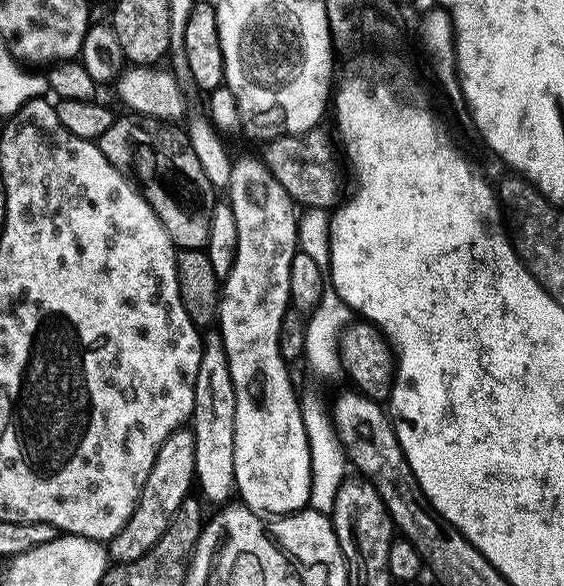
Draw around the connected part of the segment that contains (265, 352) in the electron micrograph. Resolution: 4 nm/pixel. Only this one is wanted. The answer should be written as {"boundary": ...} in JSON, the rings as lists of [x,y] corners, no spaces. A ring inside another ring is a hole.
{"boundary":[[[245,158],[239,161],[233,167],[233,174],[230,176],[230,182],[227,187],[227,201],[235,212],[235,228],[237,229],[237,255],[233,261],[233,267],[229,273],[229,277],[224,279],[223,293],[219,298],[219,333],[225,344],[227,352],[227,360],[231,368],[231,380],[235,384],[235,444],[233,445],[233,481],[235,483],[236,493],[241,494],[240,501],[249,509],[258,512],[264,512],[269,516],[288,516],[298,510],[304,510],[309,506],[309,493],[311,492],[311,464],[309,463],[309,441],[307,440],[307,432],[303,424],[302,403],[297,403],[297,394],[293,391],[293,382],[289,379],[290,367],[283,360],[283,356],[279,352],[279,328],[286,310],[290,309],[289,300],[289,273],[291,272],[291,260],[299,252],[298,245],[298,211],[295,209],[295,202],[289,197],[283,184],[278,180],[276,173],[269,168],[264,161],[256,162],[253,158]]]}

